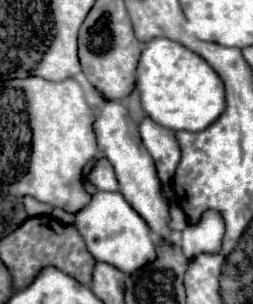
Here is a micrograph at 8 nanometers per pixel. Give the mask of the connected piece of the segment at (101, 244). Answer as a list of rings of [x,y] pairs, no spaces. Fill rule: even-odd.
[[[98,191],[92,195],[92,203],[76,215],[76,229],[84,237],[86,247],[96,261],[110,263],[124,273],[134,273],[156,259],[156,245],[150,237],[148,225],[140,219],[140,215],[136,215],[120,193]]]

